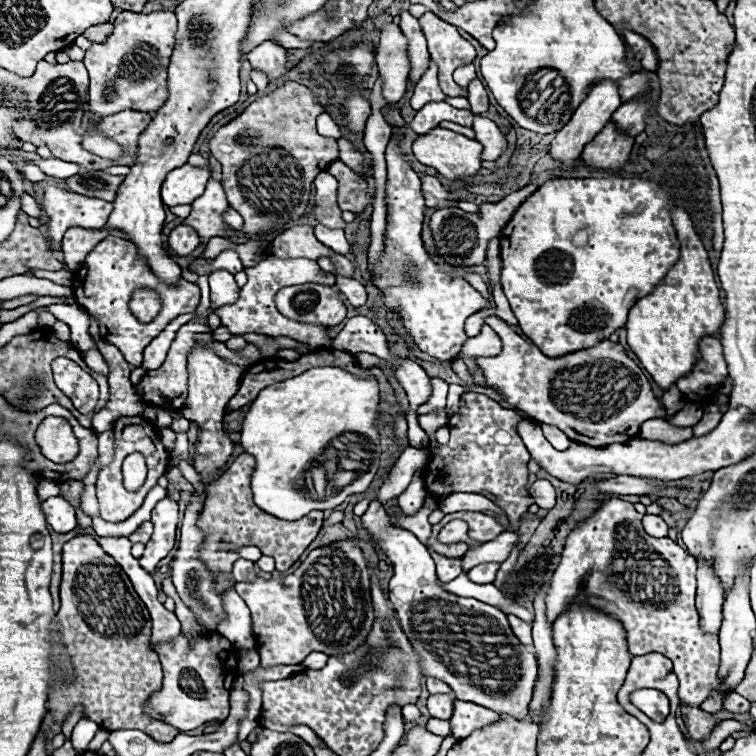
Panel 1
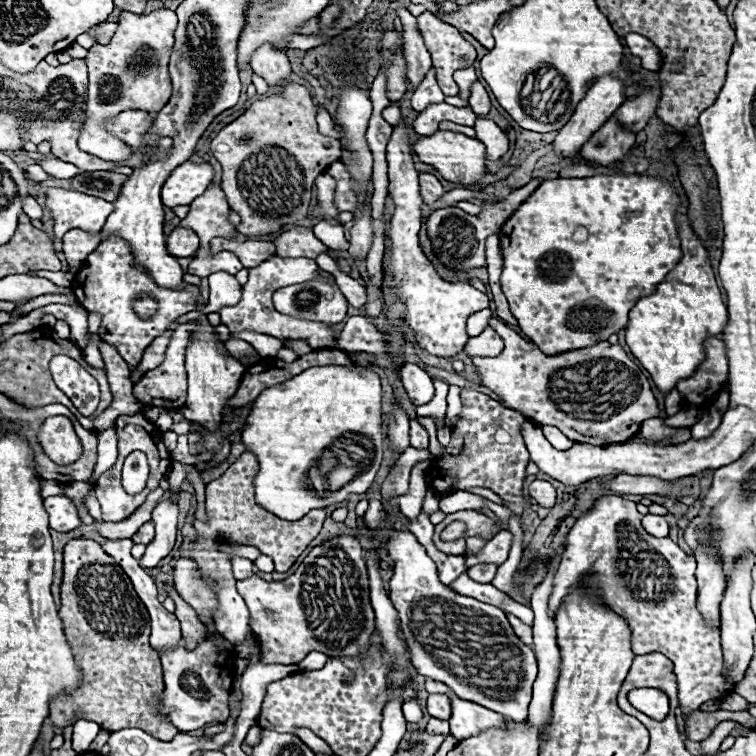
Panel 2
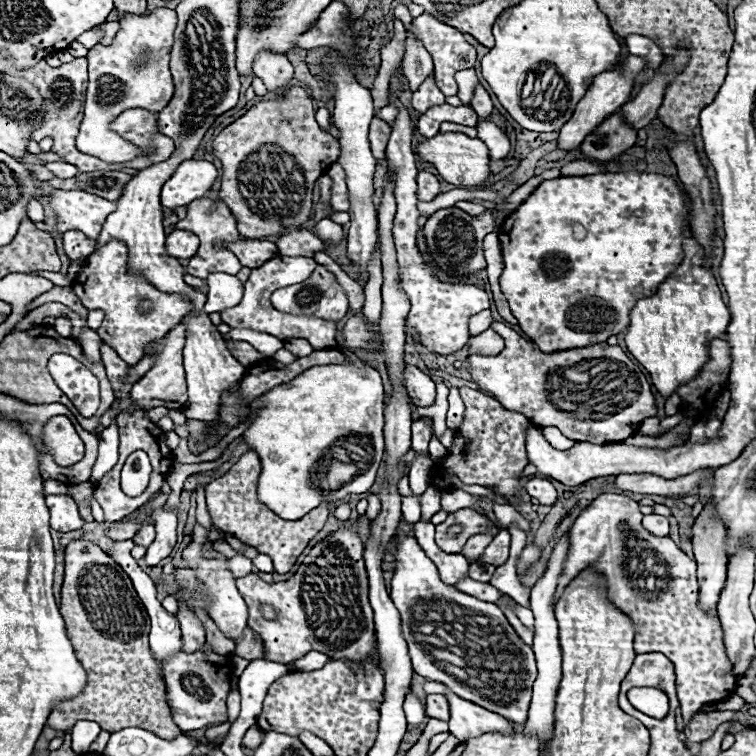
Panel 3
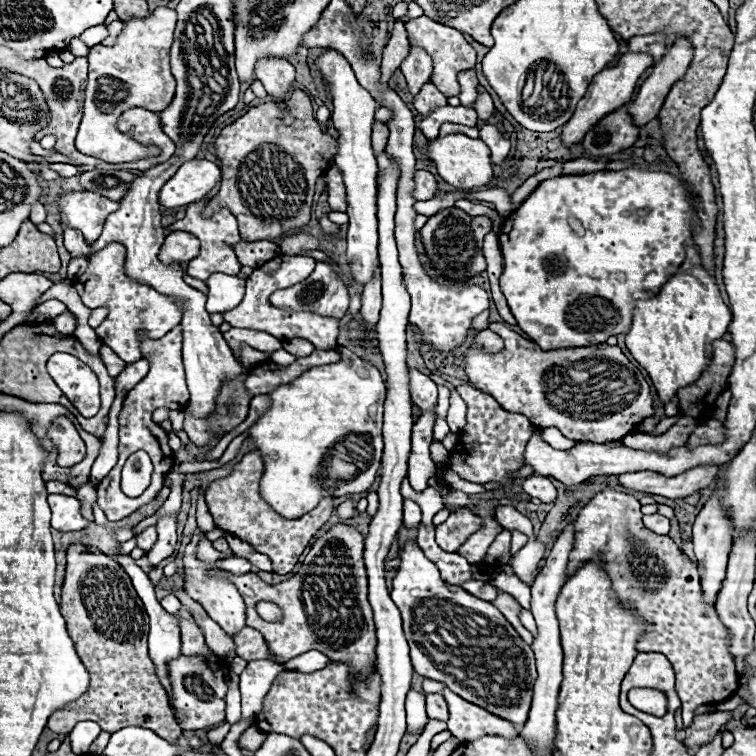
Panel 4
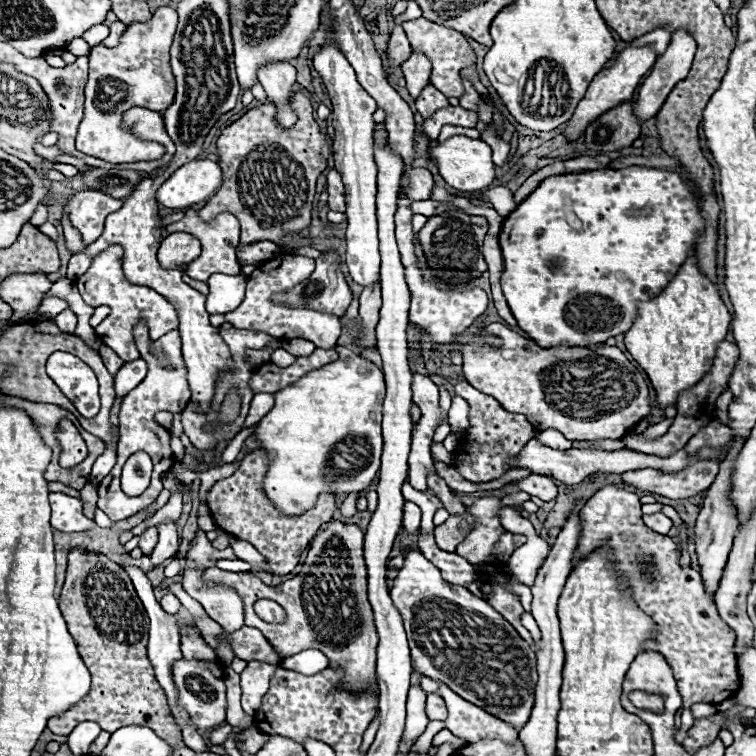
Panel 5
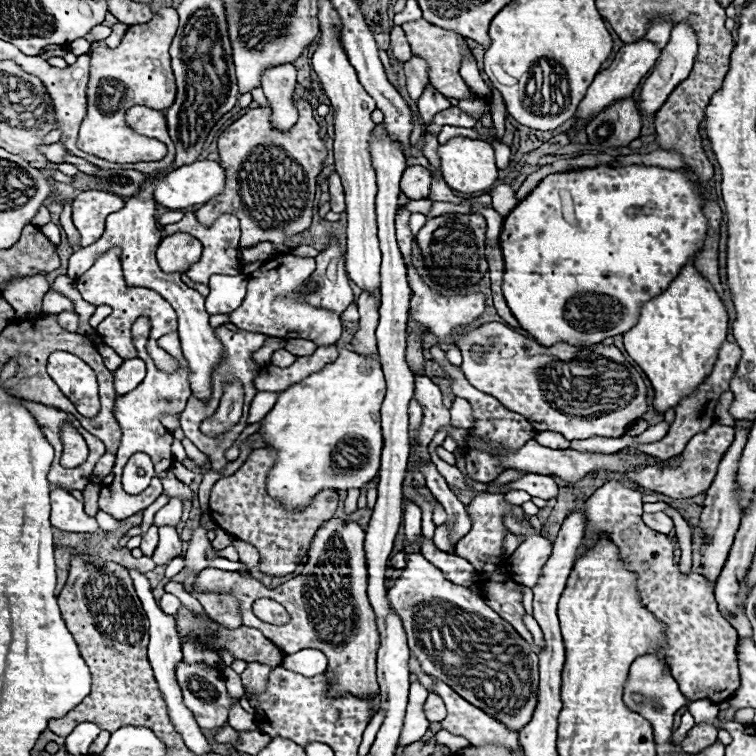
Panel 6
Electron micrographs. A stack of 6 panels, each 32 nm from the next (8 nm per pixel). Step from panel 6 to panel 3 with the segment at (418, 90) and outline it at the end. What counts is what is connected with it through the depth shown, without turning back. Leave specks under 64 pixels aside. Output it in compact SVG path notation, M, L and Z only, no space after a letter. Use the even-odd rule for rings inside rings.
M406 34L406 56L402 60L402 74L406 76L410 90L418 90L418 86L432 74L432 56L426 52L426 48L412 38L412 34Z

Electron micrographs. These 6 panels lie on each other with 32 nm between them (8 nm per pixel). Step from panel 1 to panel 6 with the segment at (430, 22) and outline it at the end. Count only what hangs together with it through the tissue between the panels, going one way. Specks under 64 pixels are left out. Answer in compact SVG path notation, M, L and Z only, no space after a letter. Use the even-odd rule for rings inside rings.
M426 20L406 22L404 32L406 32L406 40L408 40L410 48L412 48L412 54L420 56L420 58L426 58L430 84L448 98L456 98L456 100L470 98L470 90L464 84L464 80L460 78L460 74L458 74L458 68L462 64L462 52L460 52L460 46L458 46L460 36L454 34L454 32L448 32L444 28L438 28L438 26L430 24L430 22L426 22Z

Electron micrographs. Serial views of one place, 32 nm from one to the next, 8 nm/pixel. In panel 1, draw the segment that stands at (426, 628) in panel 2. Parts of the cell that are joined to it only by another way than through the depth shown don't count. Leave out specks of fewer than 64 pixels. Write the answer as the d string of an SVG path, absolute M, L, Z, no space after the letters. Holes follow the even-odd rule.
M378 500L370 502L362 516L362 528L392 560L394 576L390 580L388 596L404 634L418 654L422 674L446 682L460 700L486 706L500 714L510 714L512 718L524 718L528 714L528 702L532 700L538 664L530 648L514 638L506 614L480 600L446 592L438 584L436 566L426 546L408 530L392 526L388 512Z

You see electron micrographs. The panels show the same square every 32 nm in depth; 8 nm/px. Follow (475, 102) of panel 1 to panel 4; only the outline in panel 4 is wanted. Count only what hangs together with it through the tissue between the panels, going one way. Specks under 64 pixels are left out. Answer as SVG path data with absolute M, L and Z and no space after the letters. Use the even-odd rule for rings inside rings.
M478 94L478 100L476 100L476 106L474 110L478 112L478 118L488 122L494 114L494 104L492 104L492 98L488 94Z

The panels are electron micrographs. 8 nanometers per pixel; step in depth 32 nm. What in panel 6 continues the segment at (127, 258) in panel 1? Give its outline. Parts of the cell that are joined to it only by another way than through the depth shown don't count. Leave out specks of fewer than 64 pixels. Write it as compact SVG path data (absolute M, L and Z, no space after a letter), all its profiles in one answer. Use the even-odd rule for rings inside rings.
M112 248L108 250L106 254L102 254L94 266L90 270L86 270L86 274L82 274L76 284L78 284L78 290L82 294L82 298L94 306L100 306L100 304L106 304L112 308L112 314L102 320L98 324L98 334L104 338L104 344L112 346L124 360L130 360L130 358L136 358L136 349L132 344L131 328L134 324L134 320L138 316L150 316L150 322L152 322L152 328L150 328L150 335L146 348L148 353L152 356L158 370L166 372L166 374L174 374L178 372L178 362L166 354L166 352L157 345L157 340L162 334L168 334L168 332L176 332L176 312L174 308L160 296L156 294L154 290L148 290L148 288L132 288L124 282L124 276L122 276L122 266L120 266L120 250L118 248Z

